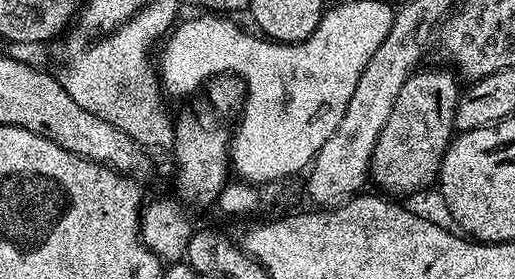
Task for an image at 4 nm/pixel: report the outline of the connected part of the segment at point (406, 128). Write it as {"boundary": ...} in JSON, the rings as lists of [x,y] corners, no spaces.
{"boundary":[[[421,68],[410,74],[403,84],[399,100],[395,100],[395,108],[391,108],[391,116],[387,116],[383,132],[379,132],[379,140],[369,161],[369,178],[381,189],[378,191],[389,196],[417,194],[438,181],[441,159],[455,137],[453,121],[459,89],[458,79],[450,74],[445,70]]]}

